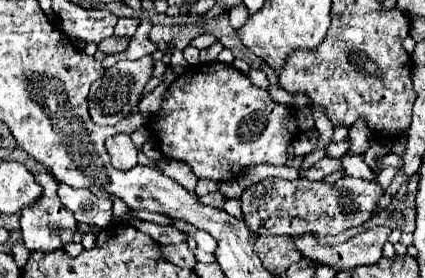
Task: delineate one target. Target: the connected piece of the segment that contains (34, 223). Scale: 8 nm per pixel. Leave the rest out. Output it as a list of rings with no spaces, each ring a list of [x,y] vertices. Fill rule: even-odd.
[[[51,172],[35,174],[35,180],[43,186],[43,194],[31,206],[21,210],[21,228],[27,250],[57,250],[63,248],[57,228],[73,228],[77,220],[57,196],[57,178]]]

